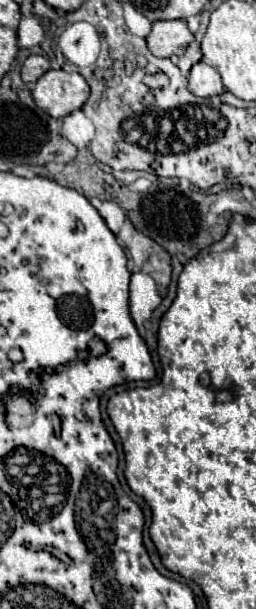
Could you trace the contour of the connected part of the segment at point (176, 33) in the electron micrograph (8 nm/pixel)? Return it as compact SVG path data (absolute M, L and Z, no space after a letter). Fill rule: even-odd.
M159 20L153 24L151 34L147 36L147 46L151 54L159 58L183 56L185 48L193 40L193 34L187 28L185 20Z

